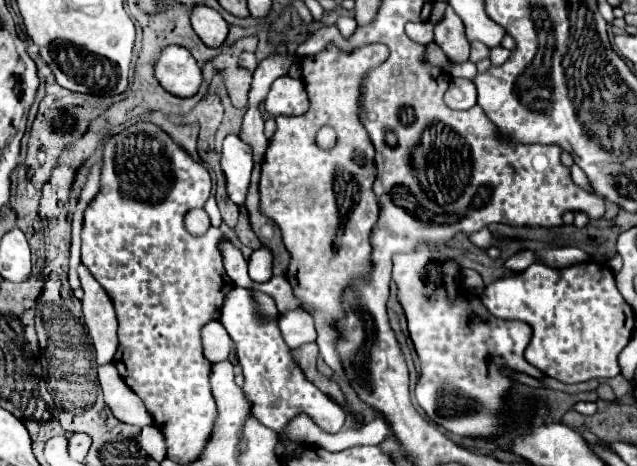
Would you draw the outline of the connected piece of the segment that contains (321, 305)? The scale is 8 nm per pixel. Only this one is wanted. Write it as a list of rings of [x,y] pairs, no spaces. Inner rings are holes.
[[[367,44],[365,48],[355,48],[353,52],[341,52],[335,46],[323,48],[319,54],[305,56],[299,62],[301,78],[305,84],[305,90],[309,94],[309,110],[301,116],[279,116],[277,118],[277,132],[267,148],[267,154],[263,158],[261,166],[261,182],[259,182],[259,196],[261,196],[261,214],[273,220],[281,234],[283,244],[291,256],[289,268],[287,268],[287,280],[295,292],[295,296],[303,302],[303,308],[313,316],[315,328],[317,328],[317,346],[323,356],[323,360],[339,374],[343,376],[339,354],[335,352],[337,344],[337,332],[335,322],[343,318],[341,310],[341,294],[343,288],[355,278],[365,276],[369,272],[369,256],[371,256],[371,244],[369,236],[371,230],[379,218],[379,204],[373,192],[375,182],[375,150],[371,148],[371,140],[361,128],[359,122],[359,92],[361,92],[361,80],[367,70],[383,64],[387,60],[389,52],[383,44]],[[321,126],[331,126],[337,132],[337,144],[331,150],[321,150],[315,142],[315,134]]]

